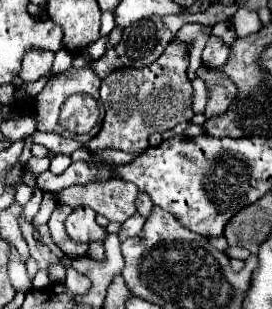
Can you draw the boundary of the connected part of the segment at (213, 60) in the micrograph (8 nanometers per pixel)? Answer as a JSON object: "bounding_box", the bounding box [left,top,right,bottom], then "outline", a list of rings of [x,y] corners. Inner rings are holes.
{"bounding_box":[201,35,229,69],"outline":[[[213,35],[213,37],[209,37],[209,41],[207,41],[205,49],[203,49],[201,59],[203,59],[203,63],[205,63],[207,67],[219,69],[219,67],[225,65],[227,53],[229,53],[229,45],[225,45],[223,39],[219,39],[219,37]]]}

